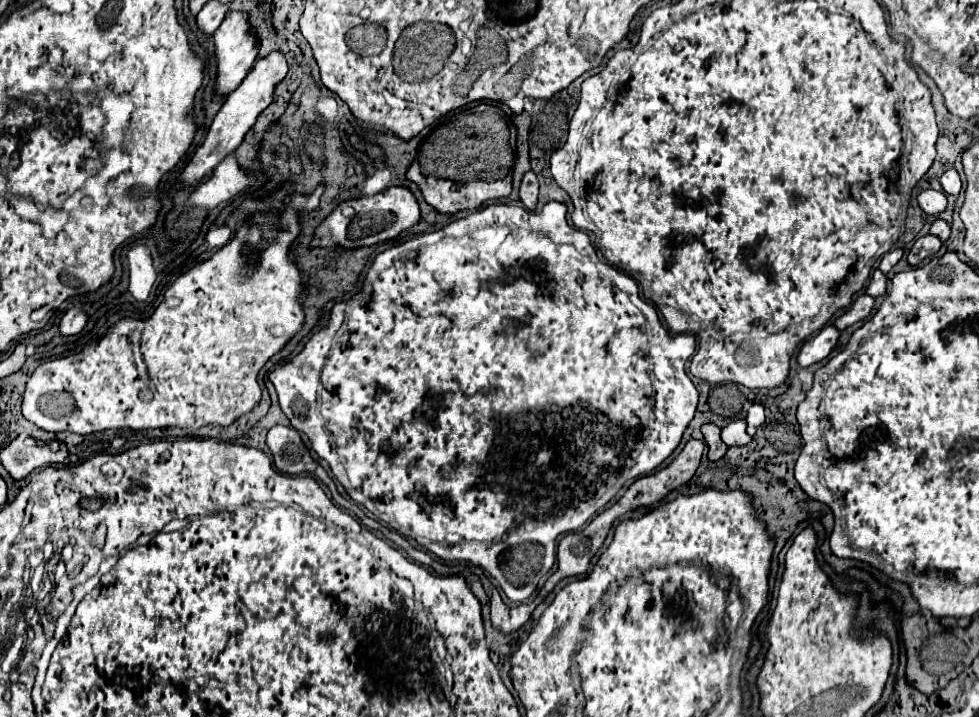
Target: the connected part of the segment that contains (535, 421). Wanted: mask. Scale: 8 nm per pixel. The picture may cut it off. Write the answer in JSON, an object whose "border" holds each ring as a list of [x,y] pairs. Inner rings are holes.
{"border":[[[550,201],[542,207],[542,211],[532,213],[516,205],[490,204],[446,225],[440,231],[408,239],[398,247],[378,253],[368,269],[366,279],[362,281],[362,289],[348,301],[337,301],[330,311],[328,325],[314,333],[294,359],[268,374],[276,387],[280,407],[290,419],[290,425],[308,435],[312,449],[318,453],[318,457],[328,461],[334,477],[342,483],[352,501],[364,505],[378,521],[382,519],[402,537],[414,539],[438,559],[444,562],[463,561],[486,569],[498,581],[506,597],[516,603],[526,601],[534,593],[538,581],[552,569],[556,561],[556,539],[564,535],[564,531],[578,531],[592,515],[596,515],[618,495],[626,481],[650,473],[672,455],[698,405],[698,389],[686,375],[686,361],[694,354],[696,347],[694,335],[676,335],[666,331],[656,309],[640,296],[636,281],[614,269],[614,266],[602,263],[590,245],[590,237],[584,231],[570,227],[566,213],[566,205],[558,201]],[[576,373],[582,375],[580,385],[576,385]]]}

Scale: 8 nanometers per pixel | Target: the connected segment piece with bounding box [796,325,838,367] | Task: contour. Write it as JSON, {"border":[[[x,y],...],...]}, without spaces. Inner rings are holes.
{"border":[[[826,325],[824,329],[820,329],[816,335],[812,335],[800,347],[800,351],[796,355],[798,367],[810,367],[812,363],[826,359],[830,355],[830,351],[834,349],[836,341],[838,341],[838,331],[832,329],[832,325]]]}

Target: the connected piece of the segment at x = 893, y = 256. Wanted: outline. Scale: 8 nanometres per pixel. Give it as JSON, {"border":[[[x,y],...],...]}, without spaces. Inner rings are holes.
{"border":[[[894,249],[894,251],[886,253],[878,269],[880,269],[882,273],[888,273],[888,271],[890,271],[890,267],[894,267],[894,265],[896,265],[896,263],[902,259],[902,255],[904,255],[904,251],[902,251],[902,249]]]}

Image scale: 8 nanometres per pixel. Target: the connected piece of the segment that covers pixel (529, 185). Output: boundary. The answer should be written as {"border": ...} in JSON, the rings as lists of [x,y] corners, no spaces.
{"border":[[[532,171],[524,173],[522,183],[520,183],[520,201],[526,205],[526,209],[534,209],[538,201],[538,179]]]}

